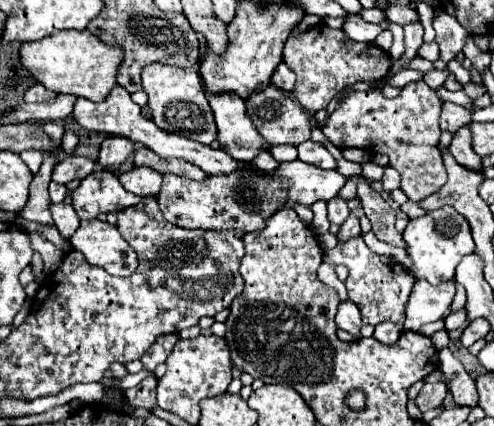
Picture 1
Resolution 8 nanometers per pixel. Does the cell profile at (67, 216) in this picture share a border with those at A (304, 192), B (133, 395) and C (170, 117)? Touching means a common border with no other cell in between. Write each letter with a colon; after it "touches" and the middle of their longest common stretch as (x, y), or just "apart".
A: apart
B: apart
C: apart

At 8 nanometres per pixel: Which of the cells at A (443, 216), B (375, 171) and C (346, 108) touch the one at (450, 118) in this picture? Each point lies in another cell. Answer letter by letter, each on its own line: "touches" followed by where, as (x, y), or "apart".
A: apart
B: apart
C: touches (439, 116)

